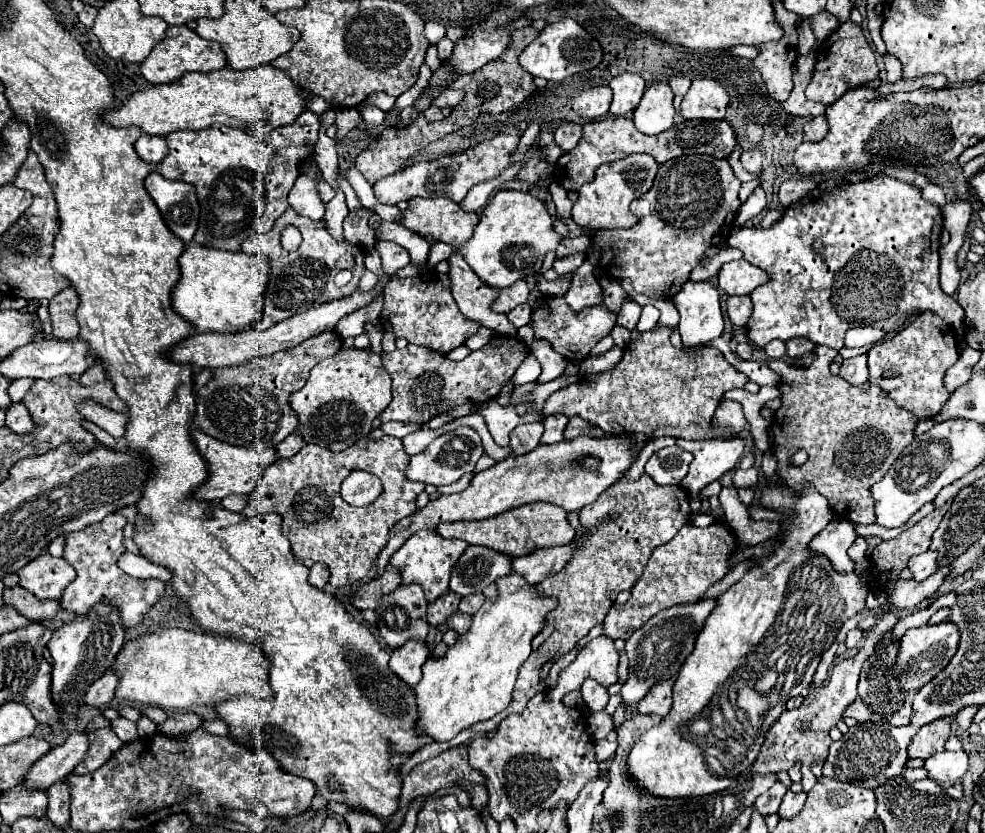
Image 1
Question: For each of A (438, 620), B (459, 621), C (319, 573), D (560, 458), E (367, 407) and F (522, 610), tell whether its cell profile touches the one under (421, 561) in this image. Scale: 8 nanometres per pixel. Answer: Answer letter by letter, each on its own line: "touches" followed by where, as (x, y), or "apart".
A: touches (439, 596)
B: apart
C: apart
D: touches (408, 538)
E: apart
F: apart

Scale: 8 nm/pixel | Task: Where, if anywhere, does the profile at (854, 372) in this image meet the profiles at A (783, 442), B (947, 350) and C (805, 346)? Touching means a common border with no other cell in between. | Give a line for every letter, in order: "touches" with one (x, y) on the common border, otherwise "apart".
A: touches (850, 383)
B: touches (867, 366)
C: apart

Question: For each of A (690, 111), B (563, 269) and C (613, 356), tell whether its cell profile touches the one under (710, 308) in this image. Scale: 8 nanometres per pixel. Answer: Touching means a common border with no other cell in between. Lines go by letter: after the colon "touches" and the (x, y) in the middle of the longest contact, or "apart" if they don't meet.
A: apart
B: apart
C: apart

